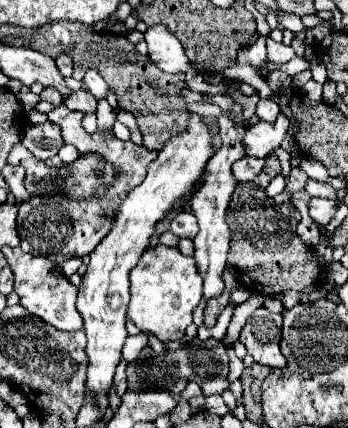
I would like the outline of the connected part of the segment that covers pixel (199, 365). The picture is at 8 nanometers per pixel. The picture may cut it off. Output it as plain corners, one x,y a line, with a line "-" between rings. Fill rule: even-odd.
208,338
208,340
190,340
186,344
182,344
180,348
172,350
166,348
162,354
154,354
148,360
134,360
128,364
126,368
126,376
128,376
128,392
144,392
144,390
164,390
170,392
174,388
174,384
178,380
188,380
188,382
196,382
204,396
210,394
222,394
228,388
228,352
222,346
222,342

